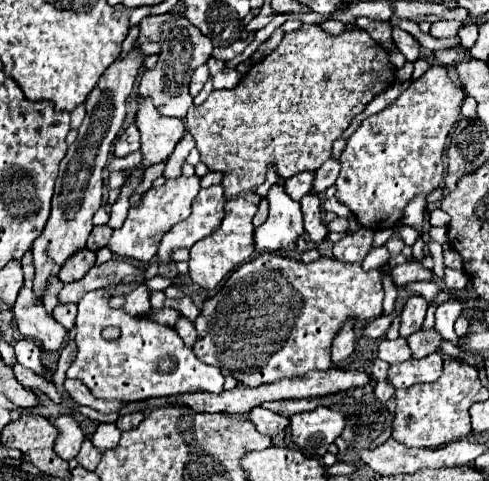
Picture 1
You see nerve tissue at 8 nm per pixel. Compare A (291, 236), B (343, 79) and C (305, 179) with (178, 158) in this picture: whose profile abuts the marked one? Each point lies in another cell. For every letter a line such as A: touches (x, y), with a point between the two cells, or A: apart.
A: apart
B: touches (191, 137)
C: apart

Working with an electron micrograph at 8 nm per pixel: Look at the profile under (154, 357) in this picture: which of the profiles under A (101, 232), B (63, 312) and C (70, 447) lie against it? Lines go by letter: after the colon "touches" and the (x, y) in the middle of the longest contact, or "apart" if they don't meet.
A: apart
B: touches (76, 315)
C: apart

